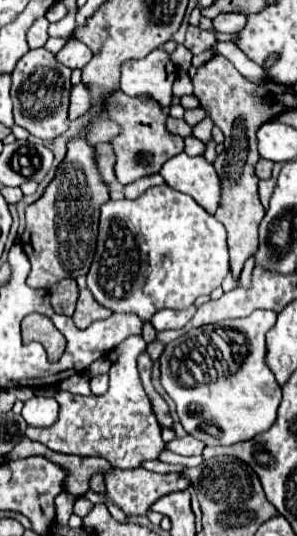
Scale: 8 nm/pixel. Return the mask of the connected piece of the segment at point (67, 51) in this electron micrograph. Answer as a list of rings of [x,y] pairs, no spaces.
[[[71,41],[69,45],[65,45],[65,49],[61,49],[57,53],[57,61],[61,61],[63,65],[71,67],[71,69],[83,69],[91,59],[89,49],[85,47],[85,43],[81,41]]]

